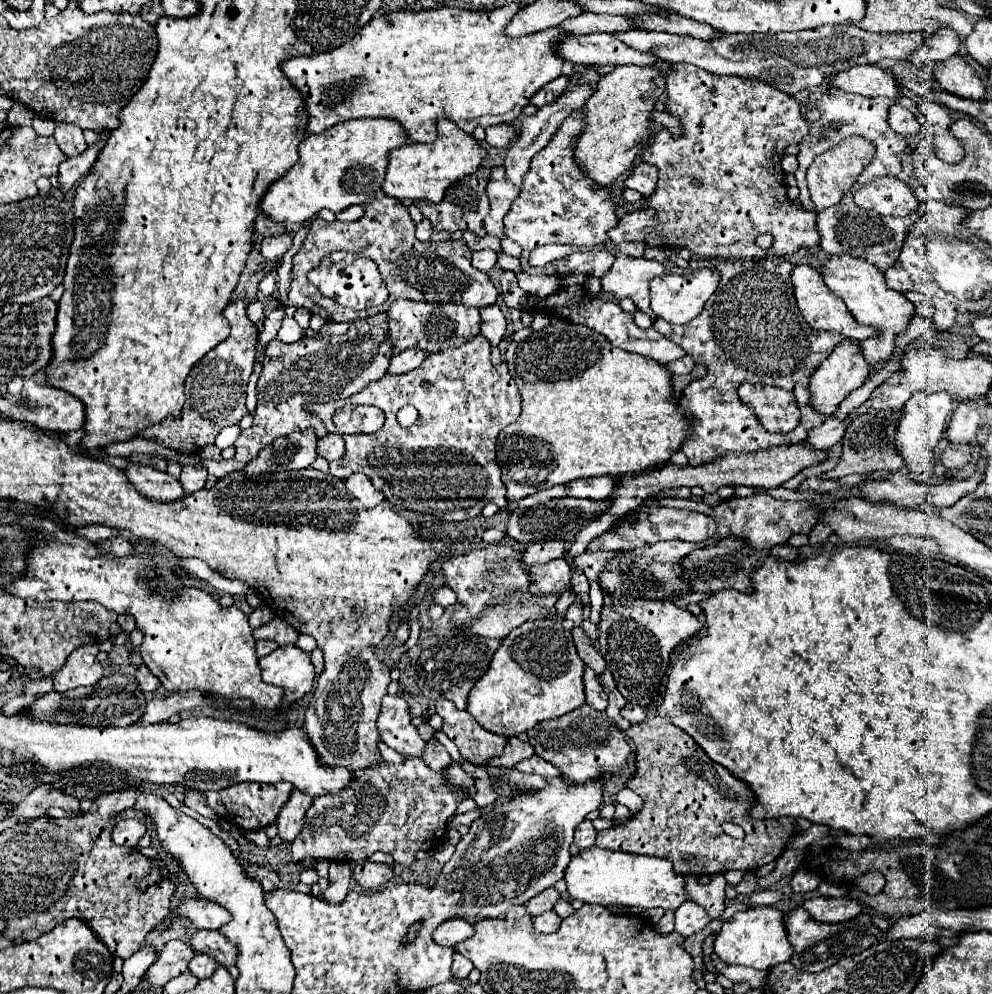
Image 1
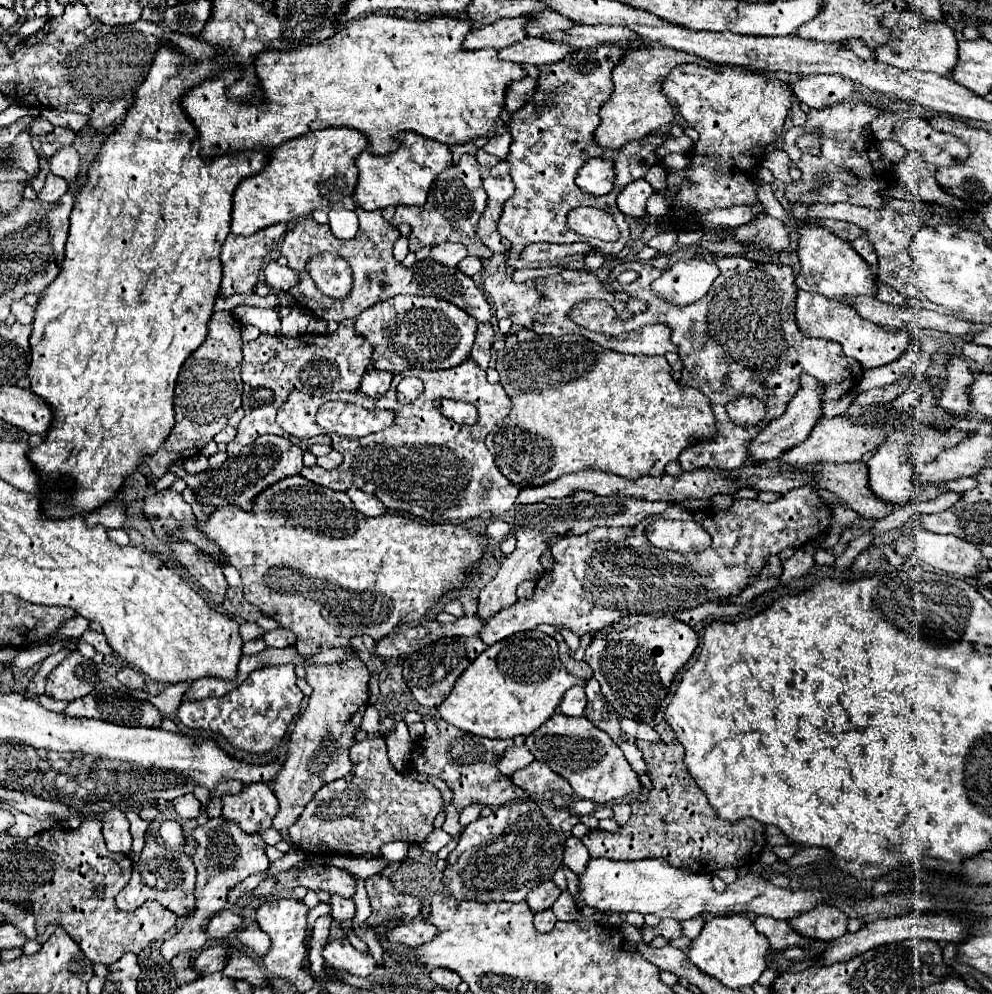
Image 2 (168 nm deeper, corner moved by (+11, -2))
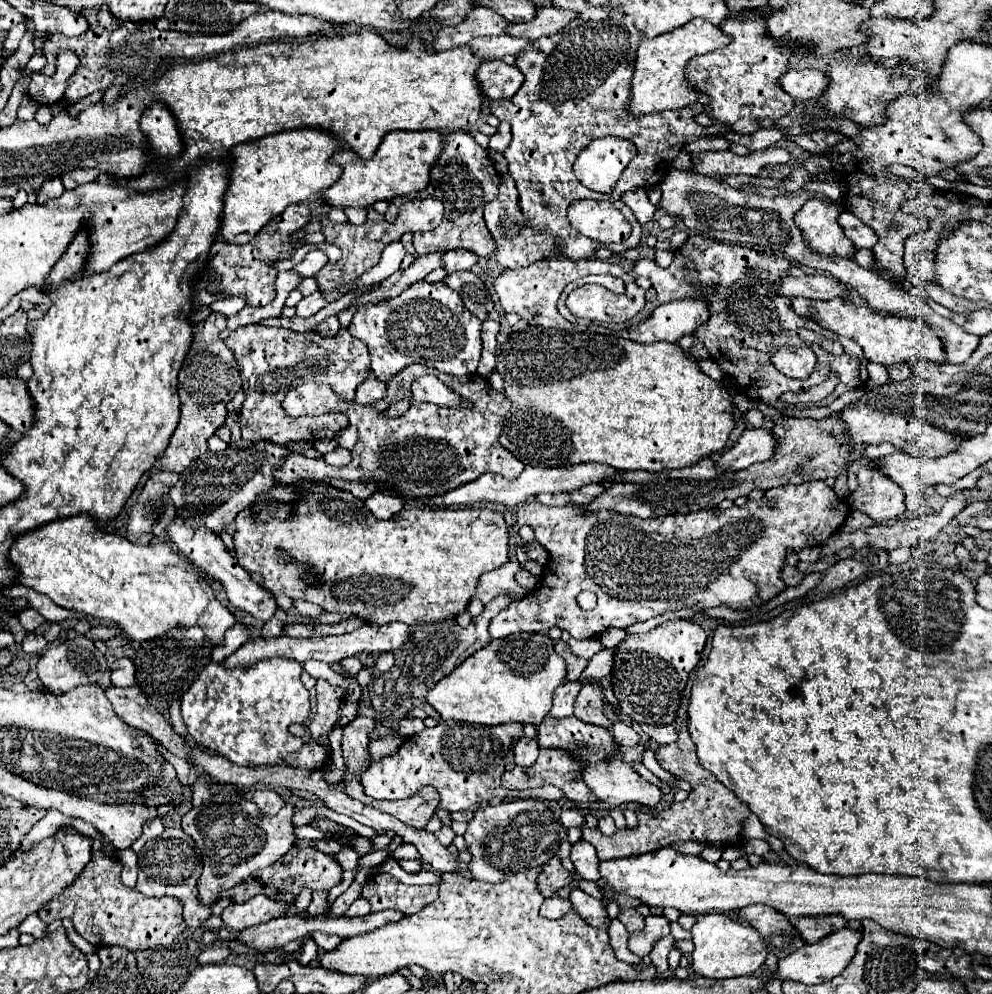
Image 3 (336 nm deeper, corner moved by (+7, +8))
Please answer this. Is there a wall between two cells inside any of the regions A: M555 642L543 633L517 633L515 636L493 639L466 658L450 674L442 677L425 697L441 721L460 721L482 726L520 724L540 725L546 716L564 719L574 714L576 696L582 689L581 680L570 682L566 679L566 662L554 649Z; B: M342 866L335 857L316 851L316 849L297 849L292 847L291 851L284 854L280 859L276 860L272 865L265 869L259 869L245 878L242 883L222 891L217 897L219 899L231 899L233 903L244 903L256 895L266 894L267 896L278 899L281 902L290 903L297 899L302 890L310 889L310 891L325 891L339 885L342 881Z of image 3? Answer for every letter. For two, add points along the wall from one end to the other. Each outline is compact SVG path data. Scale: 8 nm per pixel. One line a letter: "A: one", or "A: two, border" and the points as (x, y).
A: two, border (566, 680), (552, 694), (551, 704), (548, 709), (549, 715)
B: one

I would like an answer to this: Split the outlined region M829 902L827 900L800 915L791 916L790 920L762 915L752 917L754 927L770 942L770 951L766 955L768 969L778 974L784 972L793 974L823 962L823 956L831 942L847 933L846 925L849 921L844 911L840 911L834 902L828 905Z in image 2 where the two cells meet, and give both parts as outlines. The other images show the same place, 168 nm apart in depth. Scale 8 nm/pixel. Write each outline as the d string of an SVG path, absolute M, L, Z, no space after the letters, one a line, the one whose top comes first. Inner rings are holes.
M825 901L809 911L791 916L792 929L804 937L833 942L847 933L849 917L835 906L834 902Z
M770 916L752 917L754 927L770 942L767 968L774 973L800 973L823 962L831 942L804 937L796 933L789 920Z

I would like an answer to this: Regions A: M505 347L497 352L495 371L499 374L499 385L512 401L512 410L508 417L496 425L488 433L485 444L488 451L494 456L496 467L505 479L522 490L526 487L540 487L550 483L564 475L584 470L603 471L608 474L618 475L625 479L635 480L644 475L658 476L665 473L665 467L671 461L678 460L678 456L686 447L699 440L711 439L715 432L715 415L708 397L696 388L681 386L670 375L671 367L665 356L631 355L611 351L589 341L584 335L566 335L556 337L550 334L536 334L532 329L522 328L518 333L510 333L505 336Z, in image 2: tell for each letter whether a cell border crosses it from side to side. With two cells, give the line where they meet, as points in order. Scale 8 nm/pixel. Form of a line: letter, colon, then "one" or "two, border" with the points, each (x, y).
A: one

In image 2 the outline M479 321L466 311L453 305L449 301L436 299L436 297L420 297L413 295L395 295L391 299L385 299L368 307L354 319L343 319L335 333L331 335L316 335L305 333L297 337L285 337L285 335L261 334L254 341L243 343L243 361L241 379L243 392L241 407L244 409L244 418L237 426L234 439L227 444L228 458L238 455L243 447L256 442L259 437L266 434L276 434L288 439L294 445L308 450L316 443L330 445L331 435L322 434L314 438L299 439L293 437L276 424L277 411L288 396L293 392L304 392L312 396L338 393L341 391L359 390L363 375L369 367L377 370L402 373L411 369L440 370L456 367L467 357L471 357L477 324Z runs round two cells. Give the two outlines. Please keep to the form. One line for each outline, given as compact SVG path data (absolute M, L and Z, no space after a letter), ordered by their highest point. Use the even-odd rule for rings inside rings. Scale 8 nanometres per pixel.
M395 295L375 303L355 319L356 332L372 345L372 367L394 374L411 369L456 367L471 357L478 323L449 301L413 295Z
M343 319L335 333L316 335L305 333L297 337L261 334L254 341L243 343L241 379L243 392L241 407L244 418L237 426L234 439L227 444L228 458L238 455L243 447L256 442L266 434L276 434L294 445L308 450L316 443L330 445L331 435L322 434L314 438L293 437L276 424L277 411L293 392L304 392L312 396L359 390L363 375L372 367L373 348L370 342L356 332L354 319Z

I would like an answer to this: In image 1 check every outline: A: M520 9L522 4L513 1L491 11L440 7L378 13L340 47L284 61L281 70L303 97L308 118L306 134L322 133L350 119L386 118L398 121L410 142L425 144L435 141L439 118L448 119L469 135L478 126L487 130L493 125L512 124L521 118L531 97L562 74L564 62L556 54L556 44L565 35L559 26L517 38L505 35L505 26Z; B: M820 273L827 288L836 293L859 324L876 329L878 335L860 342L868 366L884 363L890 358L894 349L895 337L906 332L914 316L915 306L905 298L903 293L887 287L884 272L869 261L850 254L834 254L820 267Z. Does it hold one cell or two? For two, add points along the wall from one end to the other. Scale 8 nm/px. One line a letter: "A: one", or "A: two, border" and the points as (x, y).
A: one
B: one

